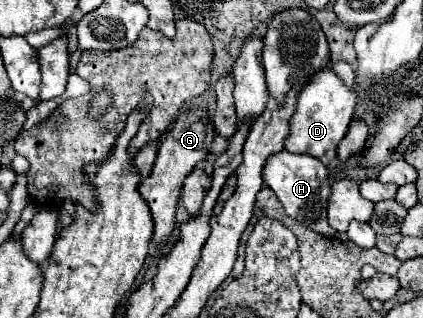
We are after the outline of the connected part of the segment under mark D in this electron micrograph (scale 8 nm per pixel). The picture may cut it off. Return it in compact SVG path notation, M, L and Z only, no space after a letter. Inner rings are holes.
M330 68L320 70L310 84L306 84L298 94L296 112L290 118L290 134L284 140L284 148L294 154L310 154L322 164L330 164L336 158L336 146L348 132L348 124L354 116L356 96L348 90L340 78L334 76Z

